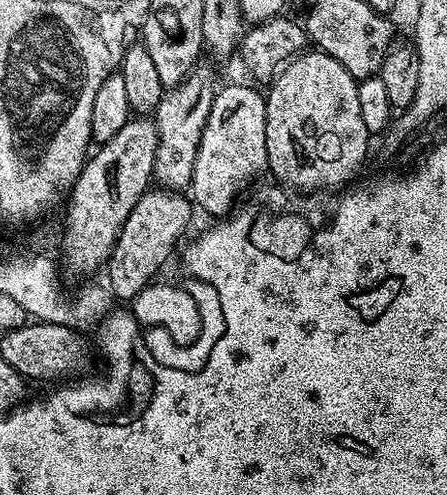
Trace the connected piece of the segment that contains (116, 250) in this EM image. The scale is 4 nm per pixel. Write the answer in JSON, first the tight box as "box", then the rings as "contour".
{"box":[104,188,191,300],"contour":[[[151,188],[144,196],[140,196],[136,208],[132,208],[128,220],[124,220],[120,228],[104,270],[111,277],[111,292],[115,299],[132,300],[159,277],[158,269],[169,260],[174,245],[176,250],[178,237],[185,232],[190,222],[190,210],[191,199],[174,188]]]}

